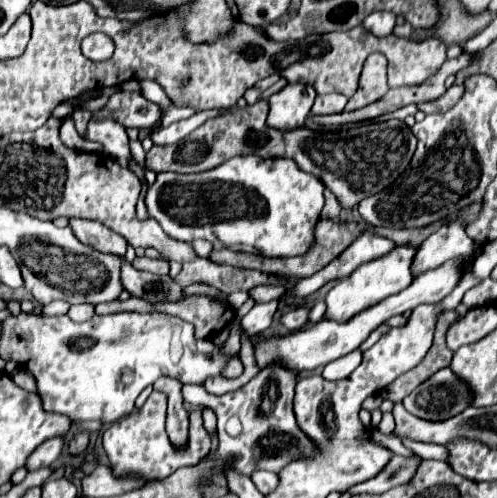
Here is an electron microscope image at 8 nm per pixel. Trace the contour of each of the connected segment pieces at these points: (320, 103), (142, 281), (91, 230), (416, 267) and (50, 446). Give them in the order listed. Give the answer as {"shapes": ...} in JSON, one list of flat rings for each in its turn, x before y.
{"shapes":[[[327,94,327,96,317,96,315,104,311,108,311,116,325,116,325,114,337,114,343,112,347,104,347,98,341,94]],[[123,262,121,266,121,282,123,288,133,296,145,298,151,304,181,302,185,298,181,284,177,284,177,280,173,280,169,274,157,276,145,270,137,270,129,262]],[[69,220,69,228,73,230,73,234,87,246,97,248,99,252,113,252,117,256,125,256,127,244,125,238,117,236,115,232,111,232,109,228,101,226,97,220]],[[459,220,443,224,443,228,433,232,419,246,417,256,413,260,413,276,433,270,441,266,443,262,447,262,449,258,455,258,459,254,469,254,471,250,473,250,473,240,469,240]],[[53,436,53,440,45,440,45,444,41,444,41,448,37,448,29,456,25,466,29,470,37,470,41,466,51,466,59,458,59,454,63,450,63,444,65,444,65,436]]]}

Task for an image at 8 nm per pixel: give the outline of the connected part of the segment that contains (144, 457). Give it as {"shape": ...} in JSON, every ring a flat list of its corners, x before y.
{"shape":[[153,390,143,408,133,410,117,424,111,424,103,432,103,448,109,456,111,472,117,478,137,478,137,480,161,480,173,474,181,466,199,464,211,452,211,436,207,434,201,418,201,410,193,410,189,416,189,440,183,446,173,446,167,438,167,398,164,393]]}

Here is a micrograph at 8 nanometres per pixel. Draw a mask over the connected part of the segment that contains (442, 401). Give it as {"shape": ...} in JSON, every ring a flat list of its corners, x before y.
{"shape":[[443,368,419,384,403,400,403,406,413,416,425,420,447,420,463,412,469,400,469,388,449,368]]}

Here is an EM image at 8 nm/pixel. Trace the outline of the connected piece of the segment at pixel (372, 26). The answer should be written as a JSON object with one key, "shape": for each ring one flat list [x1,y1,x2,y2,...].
{"shape":[[373,12,363,20,363,28,373,36,389,36,395,28,397,16,393,12]]}

